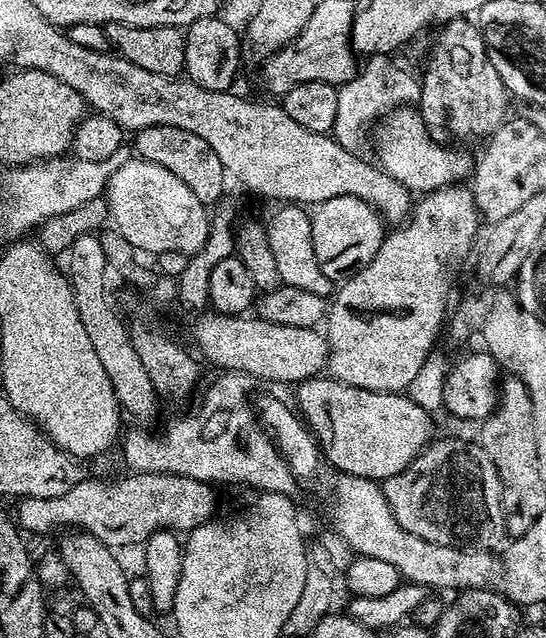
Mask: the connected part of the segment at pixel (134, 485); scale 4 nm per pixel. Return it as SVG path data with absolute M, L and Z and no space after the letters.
M130 472L123 480L110 480L105 484L102 480L84 478L72 490L60 494L56 498L21 497L17 501L16 523L23 533L50 532L53 528L61 530L74 529L87 532L92 538L104 542L108 547L121 550L133 544L145 545L148 537L159 530L169 530L175 534L187 534L215 519L214 507L218 504L218 496L211 485L200 482L196 478L184 478L180 474L167 472Z

